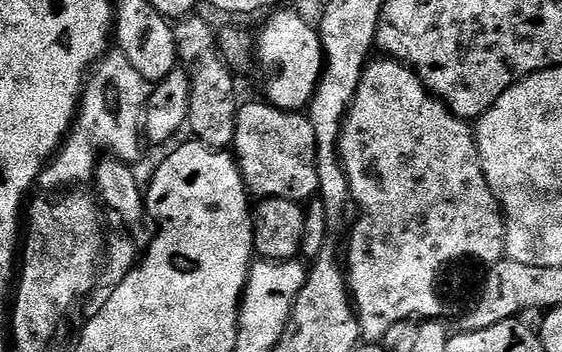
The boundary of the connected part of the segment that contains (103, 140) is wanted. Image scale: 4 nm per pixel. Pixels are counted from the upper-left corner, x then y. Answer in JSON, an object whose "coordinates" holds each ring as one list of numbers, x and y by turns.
{"coordinates":[[113,48,93,67,83,87,76,119,63,143,63,149,50,161,38,178,38,189,47,194,83,184,94,177,100,150,110,150,114,159,136,163,143,143,143,119,149,104,151,83,143,80,135,68]]}

